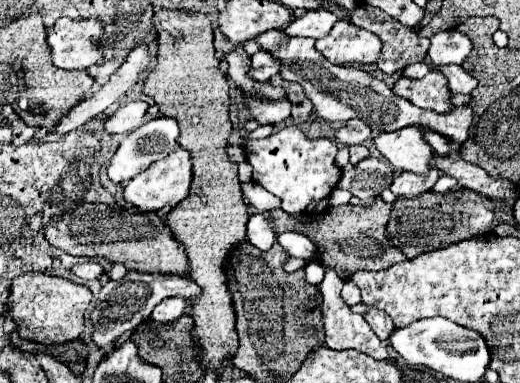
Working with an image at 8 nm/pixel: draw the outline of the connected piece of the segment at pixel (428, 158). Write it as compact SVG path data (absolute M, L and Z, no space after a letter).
M404 127L392 133L380 133L374 137L374 147L380 155L400 171L426 173L434 159L432 147L422 139L418 127Z

